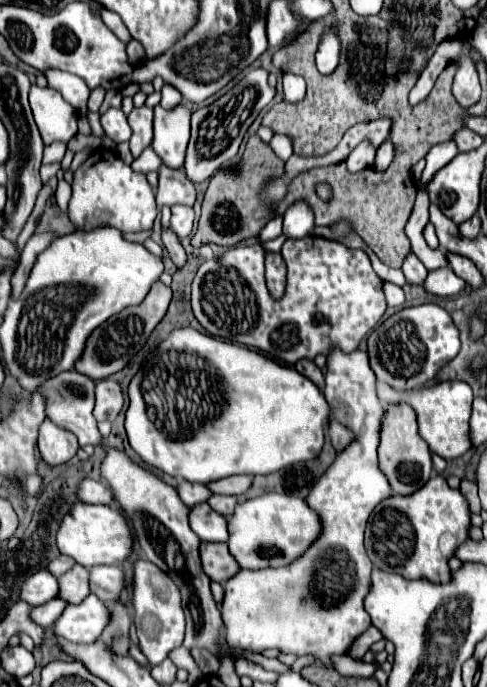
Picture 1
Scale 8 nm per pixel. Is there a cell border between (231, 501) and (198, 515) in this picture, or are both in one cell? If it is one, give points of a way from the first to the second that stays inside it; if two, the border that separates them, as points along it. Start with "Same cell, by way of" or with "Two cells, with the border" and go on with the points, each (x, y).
Two cells, with the border (207, 503), (213, 510), (215, 510), (215, 512), (222, 514), (227, 519)

